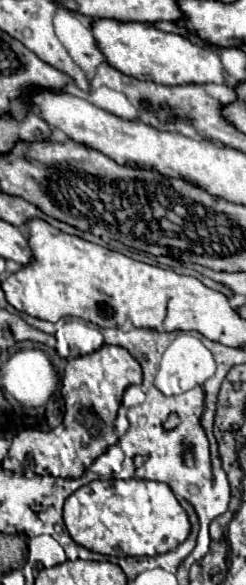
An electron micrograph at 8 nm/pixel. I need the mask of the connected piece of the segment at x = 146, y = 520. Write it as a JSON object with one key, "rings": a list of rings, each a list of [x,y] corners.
{"rings":[[[92,480],[68,496],[64,524],[80,546],[106,556],[156,556],[190,534],[190,522],[168,484],[152,480]]]}

